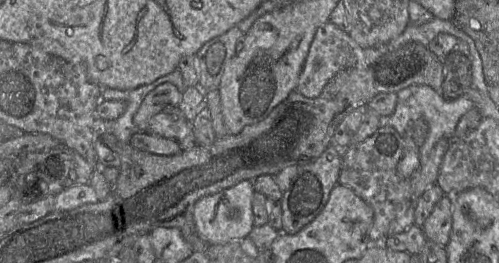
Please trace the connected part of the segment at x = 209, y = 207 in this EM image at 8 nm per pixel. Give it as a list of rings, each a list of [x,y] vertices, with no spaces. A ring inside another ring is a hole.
[[[243,180],[233,187],[216,194],[204,196],[194,205],[194,222],[198,237],[208,244],[240,242],[248,237],[253,224],[252,199],[255,193],[253,183]]]

